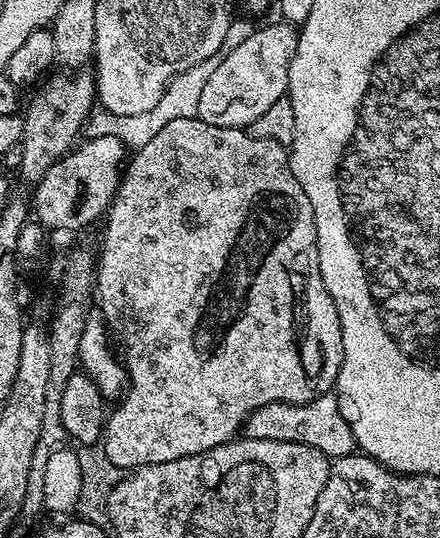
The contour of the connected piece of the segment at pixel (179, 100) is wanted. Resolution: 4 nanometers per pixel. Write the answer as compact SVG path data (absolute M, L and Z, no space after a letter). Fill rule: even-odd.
M246 17L233 18L232 23L226 36L222 39L222 45L218 51L210 55L209 59L204 59L200 63L194 64L193 67L187 68L186 71L180 72L178 76L164 89L164 93L157 106L152 107L150 111L144 111L140 115L116 116L107 111L100 111L93 114L89 118L88 123L84 128L84 133L87 138L100 138L102 135L114 135L120 142L125 145L125 148L130 151L141 149L146 144L150 143L154 136L158 135L162 128L166 127L171 120L186 119L197 117L199 98L202 96L203 88L206 87L207 81L211 75L215 73L216 68L234 51L235 48L243 44L250 35L253 34L255 24Z

